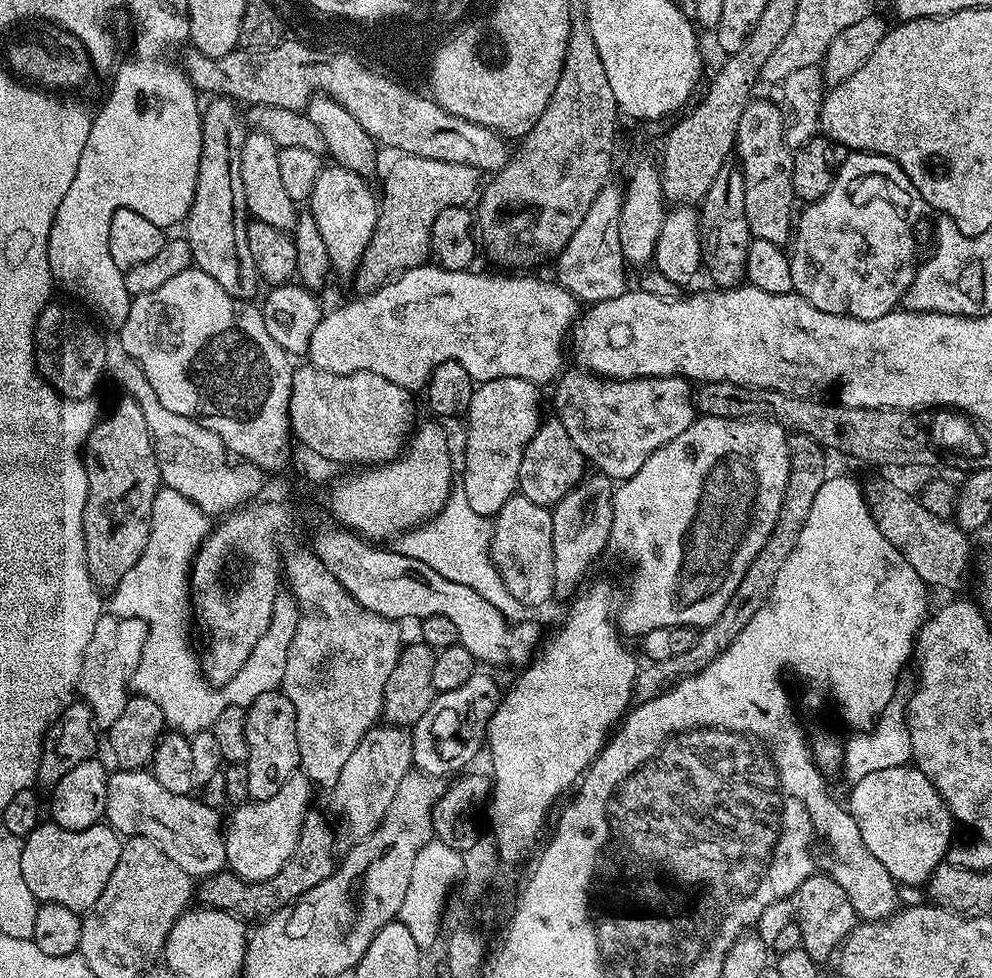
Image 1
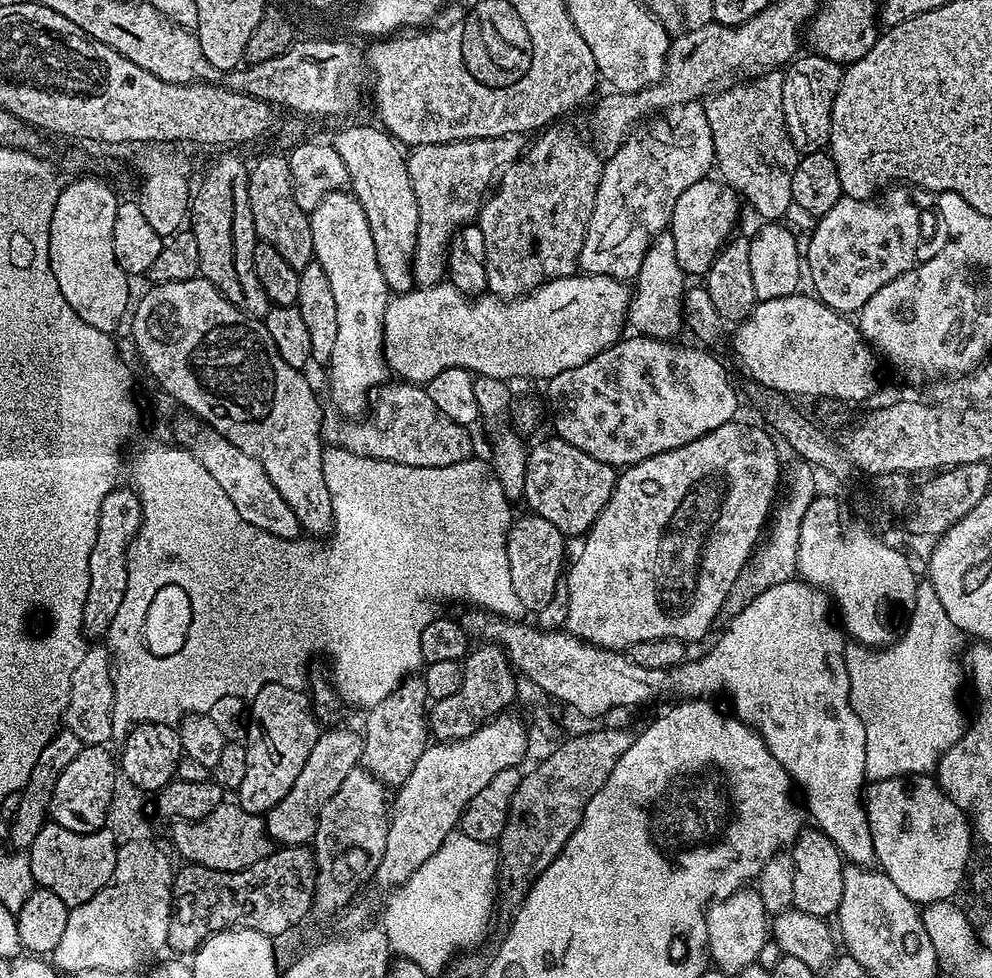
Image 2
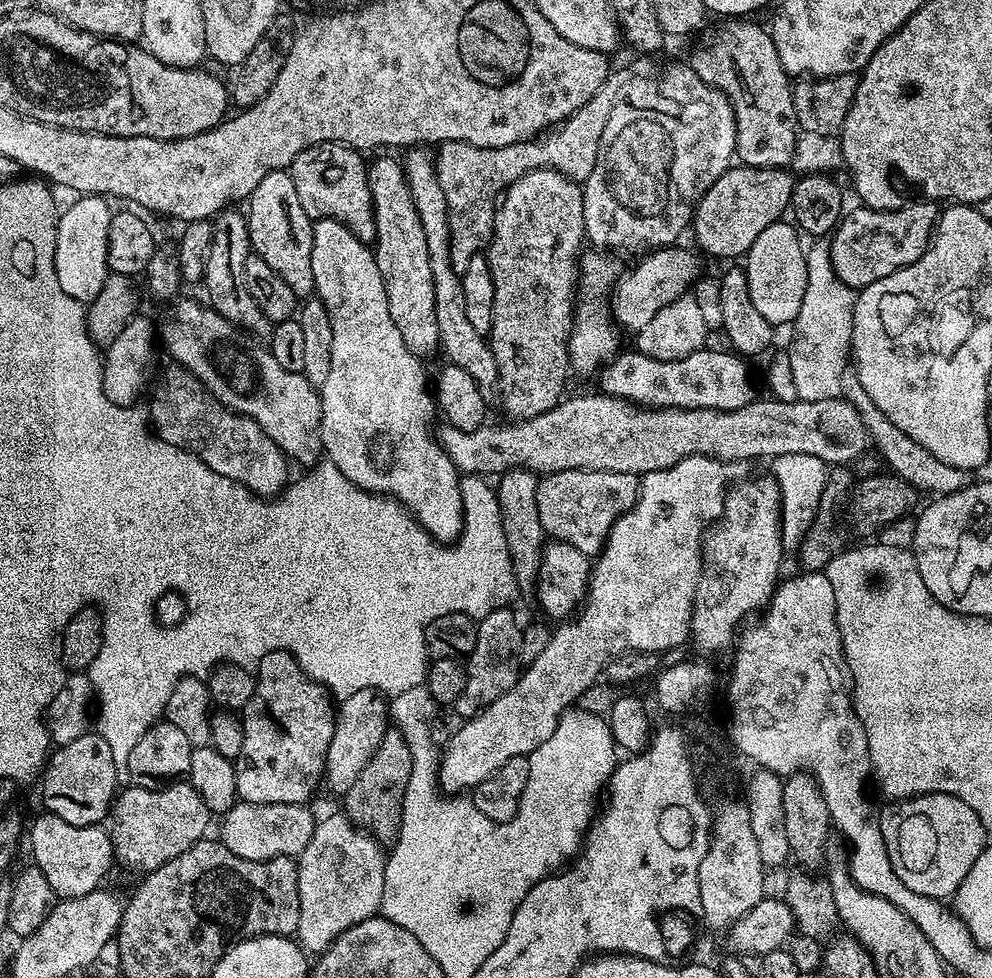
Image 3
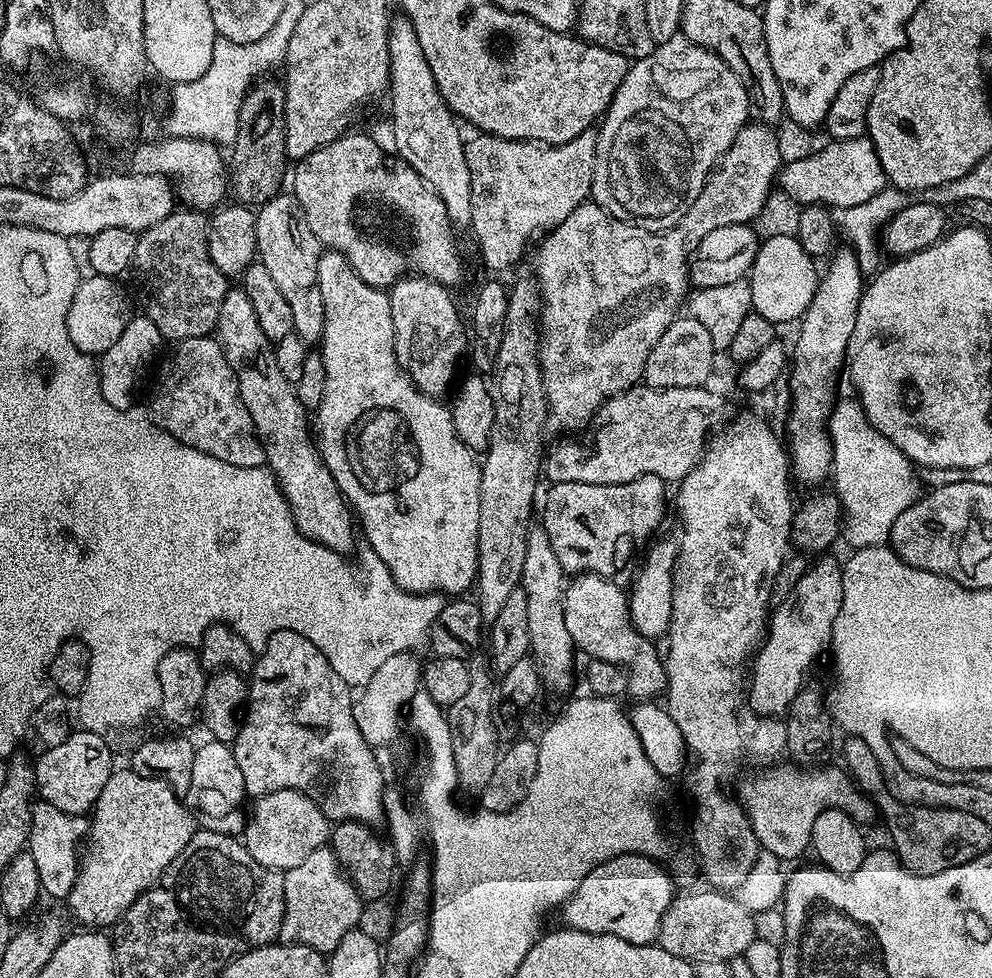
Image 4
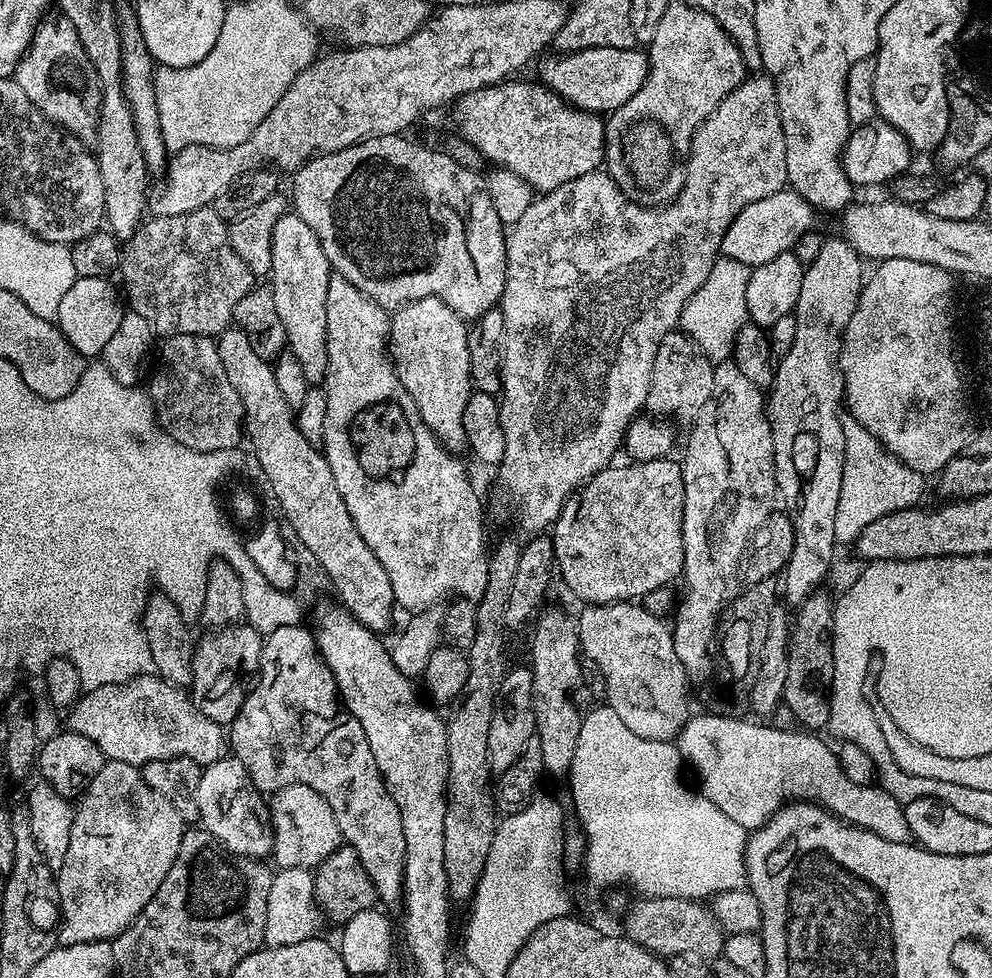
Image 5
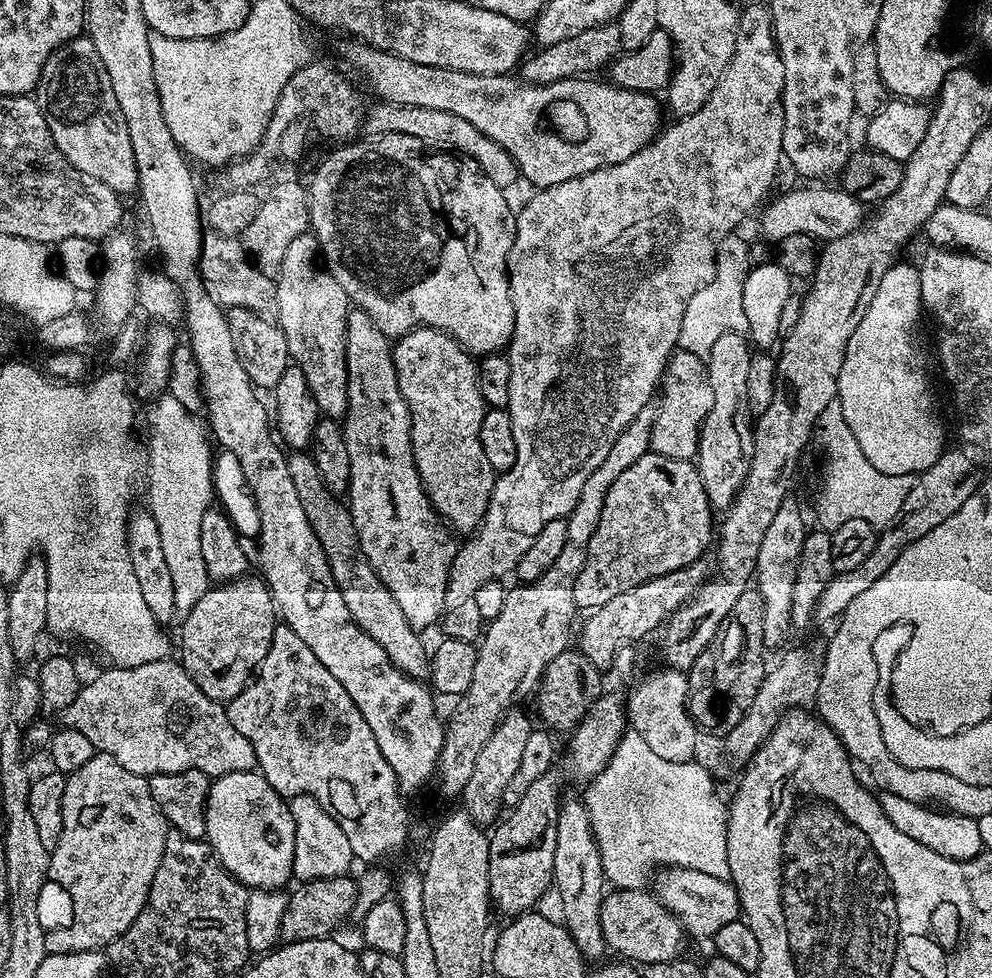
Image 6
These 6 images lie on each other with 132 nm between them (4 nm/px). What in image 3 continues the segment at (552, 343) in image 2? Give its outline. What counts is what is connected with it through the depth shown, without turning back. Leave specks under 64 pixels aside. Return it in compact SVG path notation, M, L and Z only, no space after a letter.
M669 246L649 251L645 255L648 257L633 272L628 274L626 272L619 279L610 297L610 312L615 323L625 333L640 332L642 326L646 326L646 322L650 322L650 318L654 318L654 314L662 310L662 306L670 306L670 302L685 295L696 284L701 275L699 260L701 257L691 247L690 249L680 247Z

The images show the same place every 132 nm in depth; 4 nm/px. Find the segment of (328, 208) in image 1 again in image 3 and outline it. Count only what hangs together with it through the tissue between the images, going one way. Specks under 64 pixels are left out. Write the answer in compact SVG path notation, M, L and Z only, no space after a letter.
M318 220L315 221L312 225L312 233L314 234L314 246L310 250L310 266L314 270L314 286L316 287L315 295L320 298L321 302L325 304L326 313L329 314L331 333L333 337L331 339L331 349L330 349L330 374L327 375L327 379L324 385L320 387L320 446L323 452L323 455L327 460L334 463L337 466L338 470L342 472L352 483L356 483L358 487L364 488L368 492L379 493L382 496L395 497L400 501L401 504L408 509L409 512L415 516L417 522L419 522L429 533L430 535L436 537L441 542L453 542L459 538L461 530L463 530L464 522L464 510L463 510L463 498L460 493L460 481L462 479L461 473L457 472L456 467L452 459L447 456L444 452L444 448L440 445L439 439L434 435L434 428L432 432L432 419L437 419L438 409L436 406L436 401L434 399L433 393L430 391L430 376L427 376L424 373L424 364L425 361L421 357L416 356L410 349L406 346L406 342L402 342L402 334L398 331L398 326L394 326L394 318L390 318L390 306L386 302L386 286L382 282L382 274L378 270L378 262L376 261L376 253L365 241L360 240L356 237L353 232L351 232L346 226L342 226L342 222L337 220Z

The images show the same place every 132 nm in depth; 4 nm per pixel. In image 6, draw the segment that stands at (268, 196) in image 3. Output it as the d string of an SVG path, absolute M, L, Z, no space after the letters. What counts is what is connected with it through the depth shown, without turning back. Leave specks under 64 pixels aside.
M311 231L302 233L282 254L280 273L274 277L276 282L277 312L275 323L279 324L286 338L288 355L291 363L306 374L306 386L310 386L310 394L314 394L317 409L325 417L340 418L348 408L348 371L346 370L346 354L344 353L344 331L346 318L350 311L350 301L346 290L338 286L338 282L322 266L320 243Z

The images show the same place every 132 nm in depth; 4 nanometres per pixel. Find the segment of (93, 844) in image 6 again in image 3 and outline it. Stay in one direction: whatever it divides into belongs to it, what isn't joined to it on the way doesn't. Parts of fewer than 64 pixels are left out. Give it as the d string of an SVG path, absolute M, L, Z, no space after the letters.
M173 782L165 784L162 788L137 788L128 786L117 795L110 813L110 835L112 838L112 851L115 859L120 860L128 868L137 868L140 874L153 872L158 866L170 862L170 858L178 858L190 846L199 840L205 839L210 813L206 802L194 790L191 783Z

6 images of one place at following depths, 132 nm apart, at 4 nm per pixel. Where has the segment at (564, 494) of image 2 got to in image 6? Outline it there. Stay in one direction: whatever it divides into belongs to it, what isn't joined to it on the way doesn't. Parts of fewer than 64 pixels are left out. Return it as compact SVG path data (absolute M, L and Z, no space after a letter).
M650 450L642 458L638 458L634 466L626 466L626 470L618 474L614 486L610 486L606 494L602 518L598 518L598 526L590 538L586 562L574 582L574 602L577 609L601 608L603 604L610 602L610 598L618 598L618 594L626 594L642 582L653 580L662 574L670 574L670 570L682 570L701 559L708 543L710 548L714 540L712 515L712 503L708 501L700 471L693 461L666 458Z

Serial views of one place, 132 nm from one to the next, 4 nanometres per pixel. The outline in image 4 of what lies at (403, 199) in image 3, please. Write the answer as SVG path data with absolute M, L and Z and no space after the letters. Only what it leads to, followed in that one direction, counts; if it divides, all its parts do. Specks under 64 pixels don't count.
M419 274L403 276L388 292L390 318L394 318L394 350L398 362L414 381L417 390L437 398L443 397L442 394L448 387L453 387L457 379L456 367L460 364L460 355L464 356L466 352L466 324L465 321L464 324L460 321L460 312L448 292L451 291L445 285Z

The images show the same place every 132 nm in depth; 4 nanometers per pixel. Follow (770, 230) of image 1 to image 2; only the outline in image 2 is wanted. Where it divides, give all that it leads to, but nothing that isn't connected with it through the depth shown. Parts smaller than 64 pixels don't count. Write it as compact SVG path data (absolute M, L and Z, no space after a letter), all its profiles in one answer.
M779 71L762 72L751 78L732 82L725 92L716 90L703 101L706 122L710 122L710 134L714 138L715 171L719 179L731 188L737 196L743 198L761 217L764 222L780 222L785 218L788 208L793 207L790 182L794 182L794 170L798 153L790 134L786 130L786 118L782 114L782 82Z

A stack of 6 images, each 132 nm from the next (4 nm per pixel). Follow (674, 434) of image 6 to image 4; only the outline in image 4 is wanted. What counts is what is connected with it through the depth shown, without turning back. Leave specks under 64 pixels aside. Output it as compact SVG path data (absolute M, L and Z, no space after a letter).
M689 314L677 315L670 322L668 329L658 338L658 342L650 350L650 356L646 358L643 383L649 388L703 388L709 383L712 376L712 363L718 357L718 351L711 341L709 331Z

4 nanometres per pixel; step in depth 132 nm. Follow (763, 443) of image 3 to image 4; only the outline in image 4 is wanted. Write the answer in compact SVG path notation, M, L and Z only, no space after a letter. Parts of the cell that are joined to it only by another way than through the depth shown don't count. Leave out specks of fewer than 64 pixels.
M637 386L611 396L592 416L592 433L580 449L572 438L560 438L549 452L547 449L543 479L552 484L621 484L639 476L657 476L666 482L683 480L704 455L714 430L726 420L723 402L710 389Z

